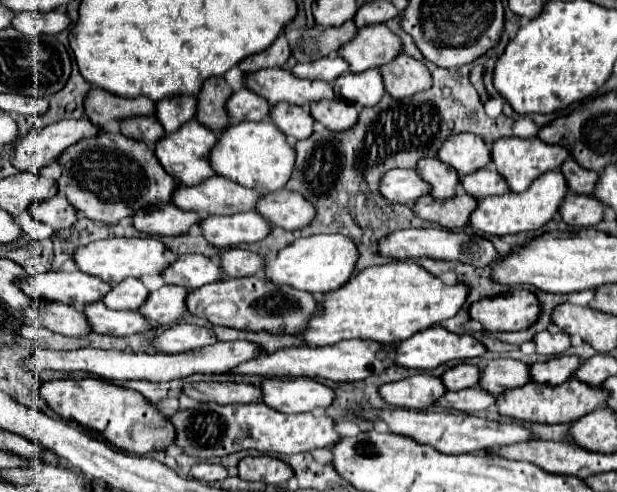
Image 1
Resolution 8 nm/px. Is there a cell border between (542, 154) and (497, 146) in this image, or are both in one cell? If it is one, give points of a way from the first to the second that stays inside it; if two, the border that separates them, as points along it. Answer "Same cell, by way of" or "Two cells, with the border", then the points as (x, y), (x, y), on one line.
Same cell, by way of (528, 155), (519, 163)

